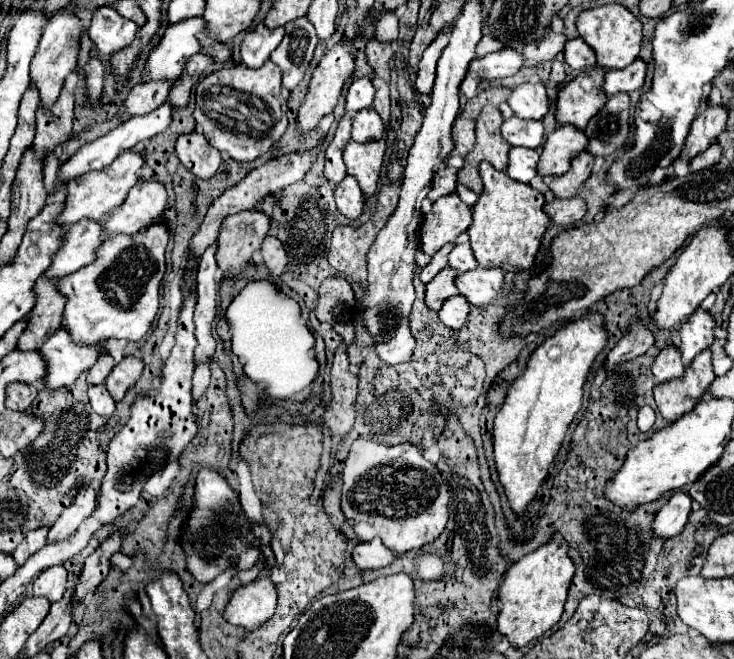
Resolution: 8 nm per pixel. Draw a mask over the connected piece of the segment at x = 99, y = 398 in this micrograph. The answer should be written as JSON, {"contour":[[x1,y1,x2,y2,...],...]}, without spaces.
{"contour":[[97,384,97,386,89,386,87,390,89,394,89,402,93,406,93,410,97,414,105,414,105,416,111,416,113,410,115,410,115,400,111,400,111,394,107,392,105,384]]}

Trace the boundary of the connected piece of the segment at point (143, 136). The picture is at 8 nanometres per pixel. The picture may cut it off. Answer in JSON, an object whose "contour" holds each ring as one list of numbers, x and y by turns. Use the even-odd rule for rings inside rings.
{"contour":[[163,104,163,106,159,106,155,112,149,112,147,116,135,116,135,118,131,118,131,120,119,124,117,128,113,128,109,134,97,138,95,142,89,142,89,144,81,146,81,148,75,152,75,156,71,156,67,162,63,162,63,164,59,166,57,184,55,184,55,190,53,190,51,194,55,194,61,184,65,184,65,182,69,182,69,180,73,180,73,178,79,178,79,176,83,176,83,174,87,174,87,172,93,172,93,170,103,170,105,166,109,166,109,164,111,164,121,152,125,152,127,148,133,148,133,146,137,146,137,144,141,144,141,142,145,142,145,140,157,136,159,132,163,132,163,130,171,124,171,112,173,112,173,108,171,108,169,104]]}

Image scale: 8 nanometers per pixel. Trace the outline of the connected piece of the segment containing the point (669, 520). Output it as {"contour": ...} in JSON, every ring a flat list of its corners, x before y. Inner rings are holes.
{"contour":[[675,492,665,506,655,514,655,520,651,524,653,538,671,538,677,536,683,526,687,524,687,516,691,514,691,496,683,492]]}

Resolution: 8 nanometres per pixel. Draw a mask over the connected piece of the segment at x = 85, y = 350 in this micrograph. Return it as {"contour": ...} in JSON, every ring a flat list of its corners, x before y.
{"contour":[[57,330,39,348,41,358,47,364,43,386,47,390,59,390,71,386,81,372,89,370,91,364,103,354,103,342,99,344,71,344,67,332]]}

